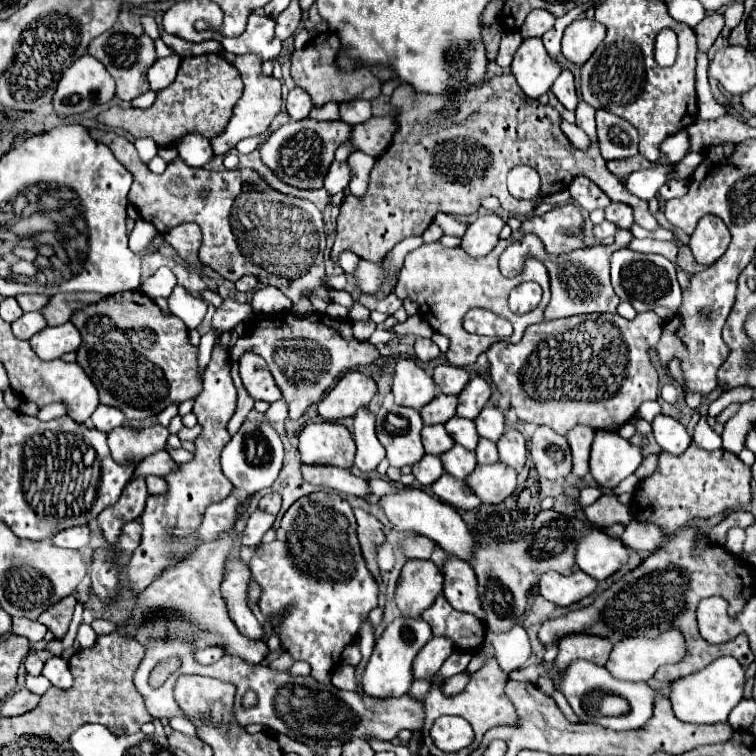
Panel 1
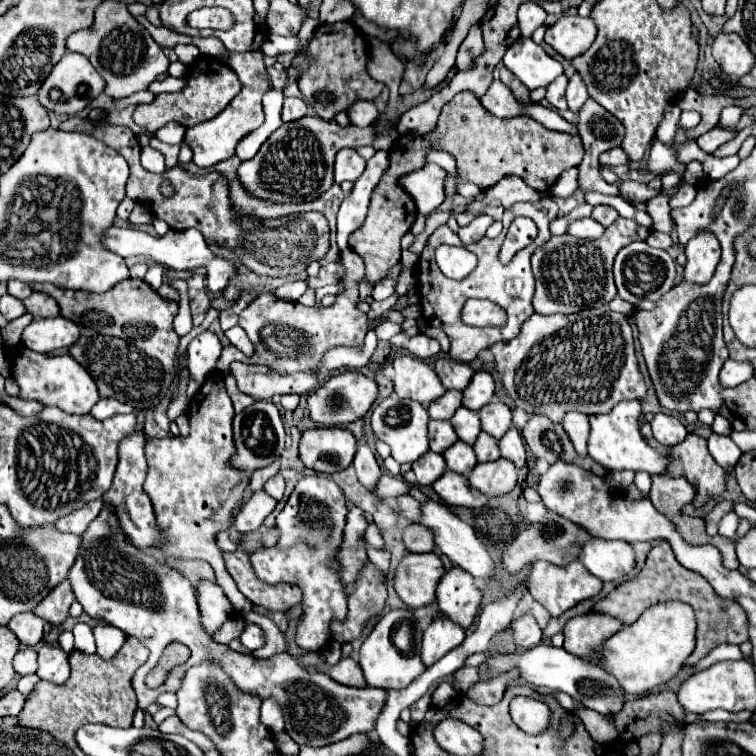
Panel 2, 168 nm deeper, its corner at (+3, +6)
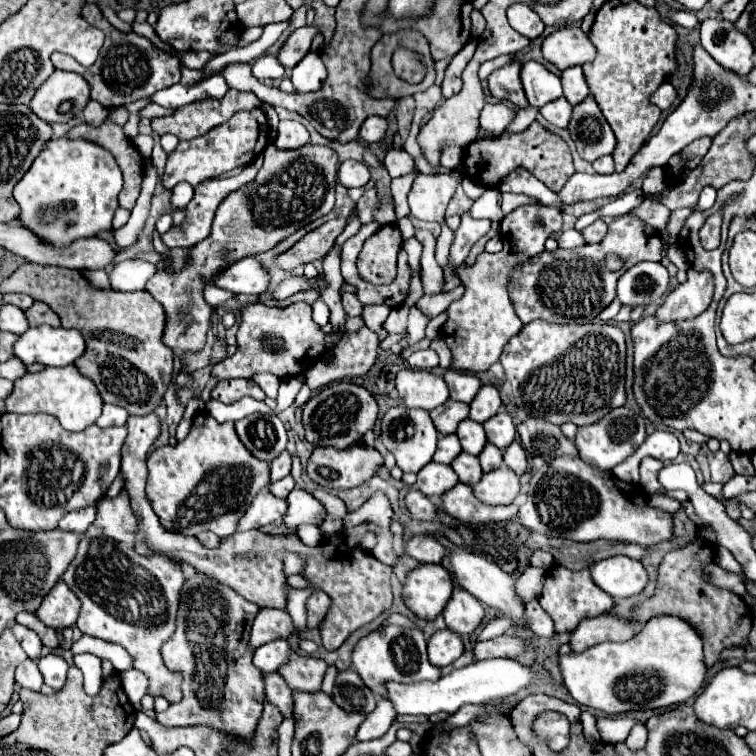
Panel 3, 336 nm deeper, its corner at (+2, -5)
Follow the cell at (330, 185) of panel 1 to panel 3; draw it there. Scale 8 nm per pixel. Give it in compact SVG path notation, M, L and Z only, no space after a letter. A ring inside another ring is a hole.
M346 160L338 168L338 182L346 188L360 188L370 180L368 166L358 160Z

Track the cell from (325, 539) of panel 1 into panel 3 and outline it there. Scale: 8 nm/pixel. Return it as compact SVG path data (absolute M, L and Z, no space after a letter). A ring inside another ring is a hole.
M294 488L288 494L286 502L288 502L288 512L284 516L284 524L290 534L296 534L298 526L304 522L314 524L314 526L322 526L326 514L328 514L324 504L318 498L314 498L310 492L300 490L300 488Z

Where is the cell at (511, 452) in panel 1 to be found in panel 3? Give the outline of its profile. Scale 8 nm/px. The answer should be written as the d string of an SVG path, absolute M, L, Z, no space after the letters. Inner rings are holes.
M514 440L506 450L504 450L504 462L506 466L510 466L518 476L522 476L528 468L528 462L526 462L526 452L524 448L520 446L518 440Z

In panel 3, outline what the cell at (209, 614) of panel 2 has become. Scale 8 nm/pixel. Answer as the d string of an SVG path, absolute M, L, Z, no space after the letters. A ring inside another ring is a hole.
M196 574L186 580L182 590L182 604L178 612L176 632L162 646L162 656L166 666L170 670L180 670L184 674L184 684L182 684L184 698L178 704L170 704L166 712L156 714L162 726L208 726L222 734L238 736L244 742L250 742L254 738L264 708L264 682L262 682L262 672L252 664L252 650L248 650L248 638L250 638L252 620L258 610L260 608L256 604L244 600L232 588L226 588L224 584L218 584L212 578Z

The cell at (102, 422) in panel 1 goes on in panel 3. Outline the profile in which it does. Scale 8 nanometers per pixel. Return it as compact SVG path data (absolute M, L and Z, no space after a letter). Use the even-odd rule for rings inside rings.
M104 404L104 410L100 418L96 420L96 426L110 428L110 426L124 426L128 420L128 412L124 408L118 408L114 404Z

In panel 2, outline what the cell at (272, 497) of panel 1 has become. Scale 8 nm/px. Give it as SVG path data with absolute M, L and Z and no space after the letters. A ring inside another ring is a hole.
M275 475L275 477L271 477L271 479L265 483L263 489L265 489L271 497L281 499L281 497L283 497L283 491L285 491L285 479L283 479L281 475Z

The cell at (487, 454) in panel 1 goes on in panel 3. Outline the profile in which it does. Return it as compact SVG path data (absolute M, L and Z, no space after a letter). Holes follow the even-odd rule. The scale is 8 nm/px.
M488 442L484 446L484 450L480 452L478 460L480 460L480 466L482 466L484 472L492 472L492 470L496 470L502 464L502 450Z

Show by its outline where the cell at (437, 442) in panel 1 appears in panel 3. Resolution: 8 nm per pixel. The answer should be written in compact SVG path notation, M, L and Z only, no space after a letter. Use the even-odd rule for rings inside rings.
M446 434L438 438L438 450L434 454L434 462L440 464L450 464L458 454L462 452L460 448L460 440L456 434Z

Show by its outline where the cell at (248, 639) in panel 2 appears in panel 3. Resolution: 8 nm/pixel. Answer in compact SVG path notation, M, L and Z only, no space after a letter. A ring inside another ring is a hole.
M272 640L254 650L254 666L266 672L274 672L288 660L288 654L290 654L288 640Z

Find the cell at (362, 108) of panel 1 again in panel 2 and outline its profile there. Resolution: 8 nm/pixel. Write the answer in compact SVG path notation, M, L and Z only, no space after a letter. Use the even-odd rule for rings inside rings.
M357 101L349 111L347 111L349 119L353 125L357 127L369 127L379 119L379 111L375 107L373 101Z

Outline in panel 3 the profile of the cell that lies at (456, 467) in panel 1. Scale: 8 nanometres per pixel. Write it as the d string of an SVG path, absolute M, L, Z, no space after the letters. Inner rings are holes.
M466 452L458 454L456 460L450 464L454 468L454 472L458 474L460 482L468 484L468 486L474 486L480 478L482 478L482 468L478 464L478 458L476 456L470 456Z

